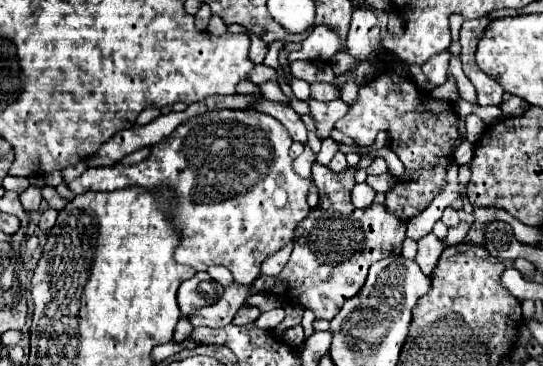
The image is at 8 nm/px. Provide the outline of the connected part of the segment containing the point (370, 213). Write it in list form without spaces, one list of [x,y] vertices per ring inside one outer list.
[[[315,162],[313,170],[311,170],[311,178],[319,190],[319,204],[309,212],[309,216],[305,220],[301,220],[301,224],[297,224],[295,228],[295,248],[293,254],[289,258],[289,262],[285,264],[285,268],[275,276],[275,280],[269,280],[265,274],[257,276],[257,280],[253,282],[253,288],[257,292],[271,292],[281,296],[281,302],[295,302],[305,310],[311,310],[315,314],[317,320],[325,318],[325,320],[333,320],[337,316],[337,312],[341,310],[341,306],[345,304],[345,300],[353,298],[365,284],[367,278],[367,270],[373,262],[389,256],[389,254],[401,254],[401,242],[405,238],[405,222],[397,216],[393,216],[383,204],[371,204],[363,210],[355,208],[351,204],[351,188],[355,186],[355,174],[357,174],[357,166],[349,166],[343,172],[333,172],[331,168]]]

